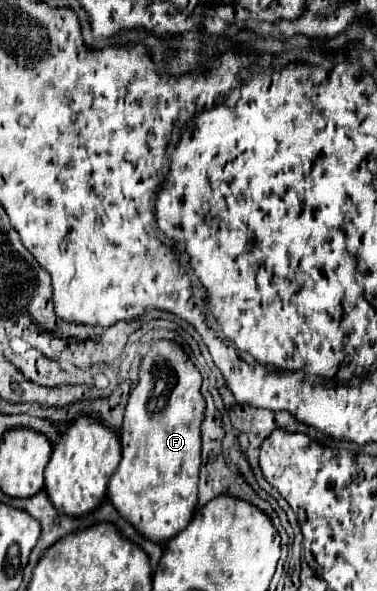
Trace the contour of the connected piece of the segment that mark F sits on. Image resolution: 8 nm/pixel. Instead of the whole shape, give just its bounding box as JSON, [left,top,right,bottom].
[108,340,204,542]

